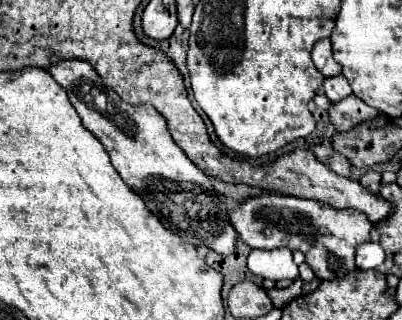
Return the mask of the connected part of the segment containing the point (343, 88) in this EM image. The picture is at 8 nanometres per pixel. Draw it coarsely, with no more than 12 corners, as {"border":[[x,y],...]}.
{"border":[[342,74],[326,78],[328,100],[338,102],[352,94]]}

